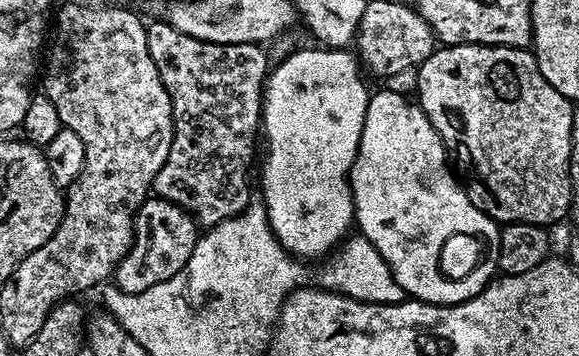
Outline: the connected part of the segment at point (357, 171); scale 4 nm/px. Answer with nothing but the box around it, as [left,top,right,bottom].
[350,90,499,306]

